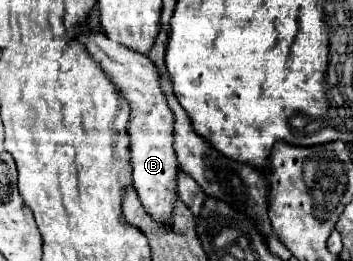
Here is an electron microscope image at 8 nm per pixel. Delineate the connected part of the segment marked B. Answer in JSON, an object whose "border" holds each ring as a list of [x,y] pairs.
{"border":[[[83,28],[75,40],[85,44],[91,58],[101,66],[107,78],[123,94],[123,98],[127,98],[131,106],[127,136],[131,138],[129,154],[131,154],[131,168],[133,168],[133,186],[145,210],[155,220],[169,222],[173,200],[177,196],[175,174],[179,166],[177,166],[177,156],[173,152],[173,114],[167,106],[163,90],[159,90],[159,72],[155,64],[145,54],[137,54],[117,42],[111,42],[101,30]]]}

